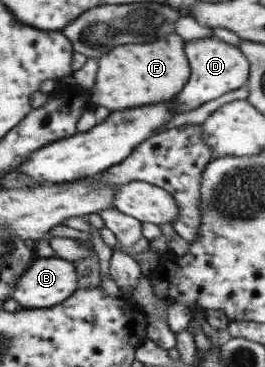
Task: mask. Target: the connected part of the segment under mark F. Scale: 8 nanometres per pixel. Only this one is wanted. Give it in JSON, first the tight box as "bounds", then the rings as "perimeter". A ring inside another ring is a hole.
{"bounds":[87,35,190,111],"perimeter":[[[166,35],[144,45],[118,45],[96,61],[94,85],[88,88],[87,96],[94,107],[100,106],[110,111],[168,101],[184,87],[190,73],[178,35]]]}

